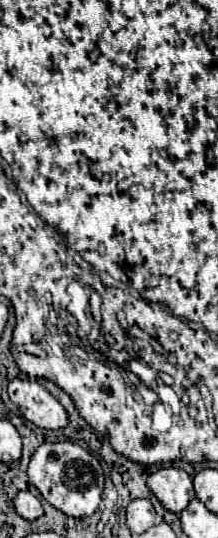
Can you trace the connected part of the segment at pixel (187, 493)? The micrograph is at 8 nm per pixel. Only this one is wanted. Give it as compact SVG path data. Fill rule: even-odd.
M163 467L147 479L149 489L171 513L181 513L195 497L193 477L179 467Z

